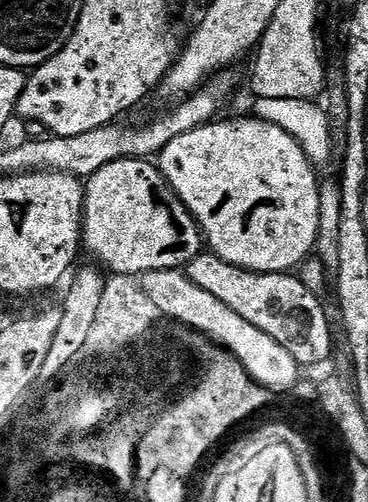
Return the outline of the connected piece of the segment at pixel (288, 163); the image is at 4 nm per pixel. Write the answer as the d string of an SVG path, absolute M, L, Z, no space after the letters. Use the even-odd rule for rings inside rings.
M249 117L250 119L224 119L217 118L211 123L203 123L198 129L190 129L190 133L182 133L182 137L174 137L170 145L160 150L158 166L160 172L166 177L166 181L178 193L178 197L186 205L189 213L196 218L196 224L204 237L204 242L210 248L211 254L216 255L222 261L226 261L235 267L241 267L244 271L278 271L291 272L292 267L299 268L313 254L316 238L318 237L318 217L320 216L320 184L316 179L317 168L313 166L306 153L303 152L298 141L286 133L278 125L268 123L264 119Z

